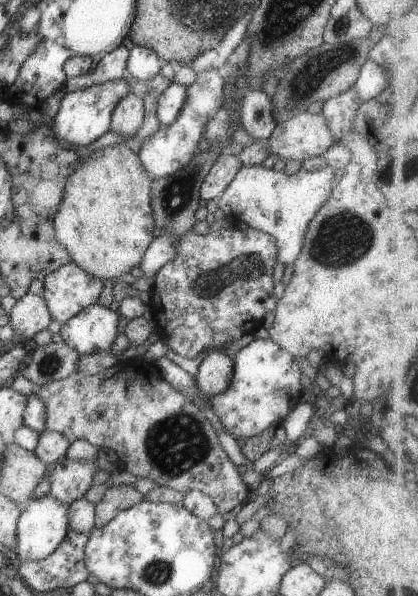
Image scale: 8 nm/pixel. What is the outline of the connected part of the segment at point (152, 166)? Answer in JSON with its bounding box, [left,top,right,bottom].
[136,69,224,178]

